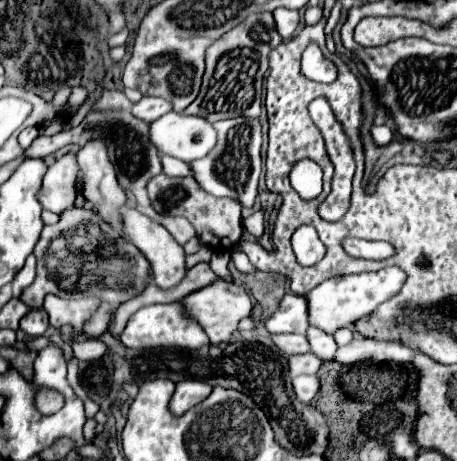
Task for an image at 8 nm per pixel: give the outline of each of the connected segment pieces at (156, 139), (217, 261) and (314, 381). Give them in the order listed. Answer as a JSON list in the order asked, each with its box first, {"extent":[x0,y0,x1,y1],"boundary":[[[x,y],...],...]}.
[{"extent":[150,112,216,162],"boundary":[[[168,112],[150,124],[150,140],[160,154],[192,162],[214,148],[216,130],[200,116]]]},{"extent":[210,250,232,282],"boundary":[[[222,250],[222,252],[214,252],[212,254],[212,260],[210,260],[210,266],[214,270],[214,274],[226,282],[232,282],[232,274],[228,270],[228,262],[230,262],[230,252],[228,250]]]},{"extent":[292,376,320,402],"boundary":[[[298,376],[292,380],[292,386],[294,386],[294,394],[300,402],[310,402],[320,388],[320,380],[318,380],[318,376]]]}]

